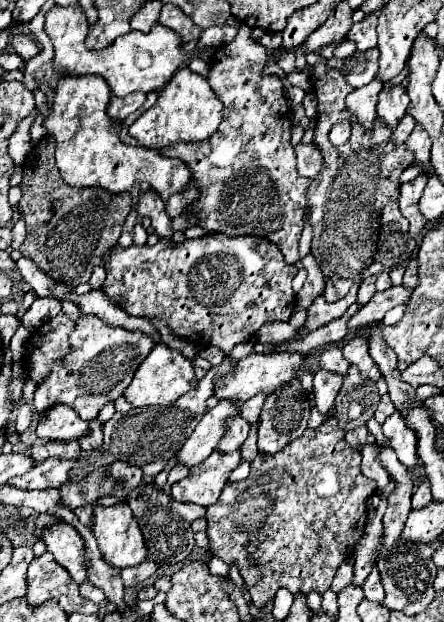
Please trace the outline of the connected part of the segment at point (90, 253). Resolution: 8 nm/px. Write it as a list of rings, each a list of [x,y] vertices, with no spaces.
[[[44,136],[22,164],[22,200],[18,206],[24,212],[28,234],[20,254],[30,258],[54,282],[78,286],[90,280],[92,268],[100,266],[104,254],[118,242],[122,224],[132,210],[132,196],[128,192],[108,194],[100,188],[76,190],[64,184],[54,164],[54,144],[52,136]]]

